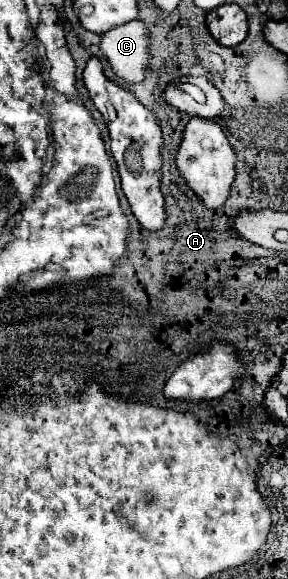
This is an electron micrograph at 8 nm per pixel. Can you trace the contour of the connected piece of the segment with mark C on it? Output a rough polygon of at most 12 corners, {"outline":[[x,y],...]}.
{"outline":[[139,20],[101,34],[99,52],[127,84],[143,80],[149,50]]}

